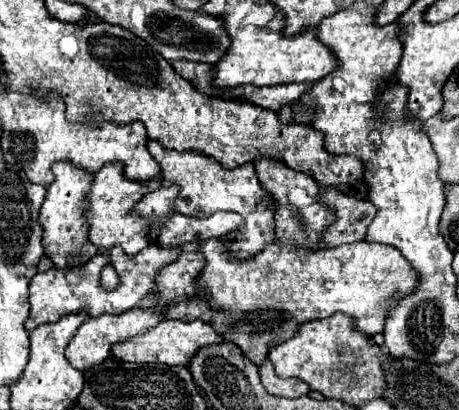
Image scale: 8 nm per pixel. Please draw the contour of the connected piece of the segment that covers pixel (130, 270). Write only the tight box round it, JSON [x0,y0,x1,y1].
[25,246,181,330]

